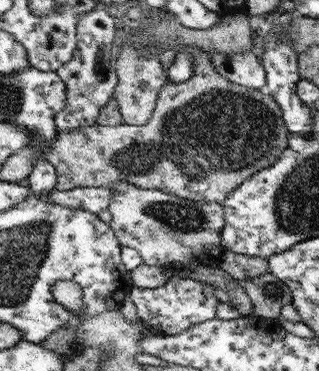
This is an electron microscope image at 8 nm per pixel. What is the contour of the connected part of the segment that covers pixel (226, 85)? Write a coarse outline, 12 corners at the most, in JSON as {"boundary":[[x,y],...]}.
{"boundary":[[211,55],[145,124],[60,133],[57,189],[223,203],[288,149],[283,109]]}

